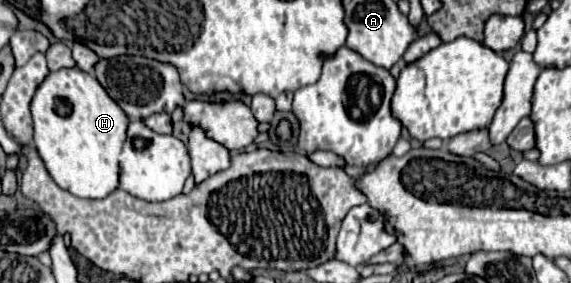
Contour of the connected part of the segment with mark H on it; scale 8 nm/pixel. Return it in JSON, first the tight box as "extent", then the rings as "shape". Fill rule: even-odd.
{"extent":[31,68,129,198],"shape":[[[63,68],[51,72],[33,96],[31,114],[35,124],[35,148],[45,162],[51,178],[63,190],[71,192],[77,198],[105,198],[119,188],[119,156],[127,138],[129,118],[91,74],[79,68]]]}

